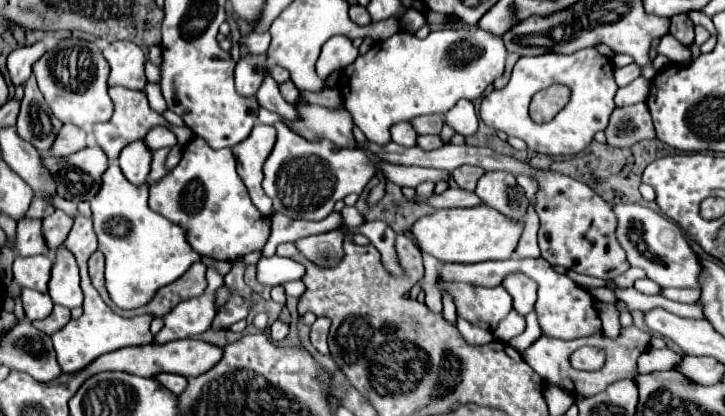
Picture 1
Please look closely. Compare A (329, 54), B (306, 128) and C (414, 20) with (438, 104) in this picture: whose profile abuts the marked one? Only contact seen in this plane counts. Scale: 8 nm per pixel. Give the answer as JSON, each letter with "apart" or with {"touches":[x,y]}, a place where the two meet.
{"A":{"touches":[351,62]},"B":{"touches":[350,115]},"C":{"touches":[407,32]}}

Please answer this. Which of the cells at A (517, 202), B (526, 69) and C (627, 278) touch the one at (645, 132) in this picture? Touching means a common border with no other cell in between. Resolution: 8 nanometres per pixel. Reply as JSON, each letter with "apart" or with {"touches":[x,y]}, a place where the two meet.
{"A":"apart","B":{"touches":[609,118]},"C":"apart"}

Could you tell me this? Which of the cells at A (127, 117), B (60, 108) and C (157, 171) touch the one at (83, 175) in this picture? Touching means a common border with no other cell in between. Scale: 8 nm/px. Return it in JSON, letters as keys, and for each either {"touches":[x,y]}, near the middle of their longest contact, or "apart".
{"A":{"touches":[103,151]},"B":"apart","C":"apart"}

